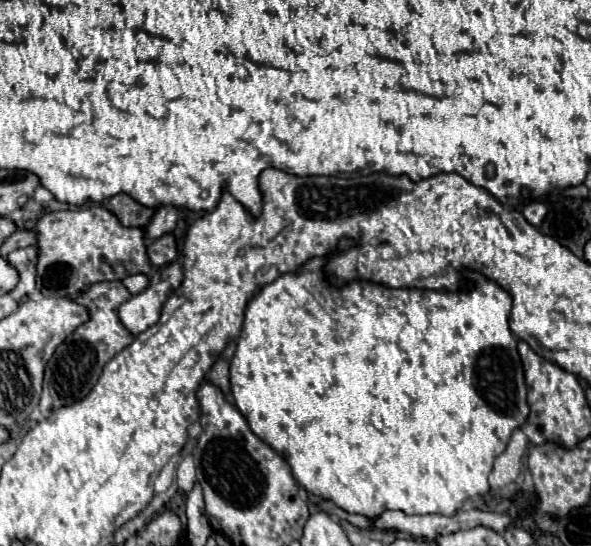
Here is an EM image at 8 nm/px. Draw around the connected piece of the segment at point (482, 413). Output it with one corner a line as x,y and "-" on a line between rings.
309,258
295,272
281,274
275,282
261,288
247,308
237,350
229,368
231,392
235,406
247,418
251,430
277,450
291,466
293,478
311,494
335,502
339,508
351,514
379,514
379,510
403,510
405,514
445,514
451,516
469,496
485,494
489,490
487,476
493,468
493,460
505,450
509,436
519,428
527,414
527,388
523,378
523,366
517,354
517,340
509,330
511,296
487,280
483,274
463,270
463,276
471,288
463,286
455,292
449,290
419,290
419,288
387,288
383,284
353,280
343,286
333,286
325,274
327,258

